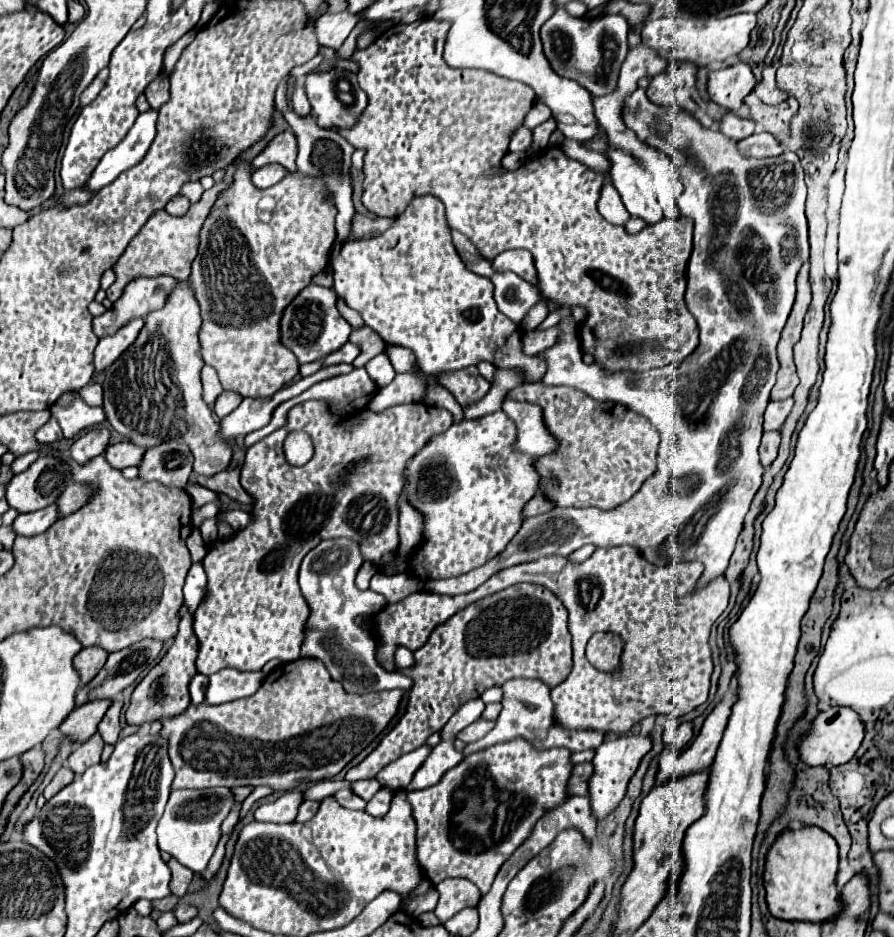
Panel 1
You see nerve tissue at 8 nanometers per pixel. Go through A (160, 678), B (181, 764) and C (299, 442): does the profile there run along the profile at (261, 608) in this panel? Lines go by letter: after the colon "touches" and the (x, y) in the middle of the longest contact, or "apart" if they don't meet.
A: touches (198, 643)
B: touches (291, 660)
C: touches (312, 448)

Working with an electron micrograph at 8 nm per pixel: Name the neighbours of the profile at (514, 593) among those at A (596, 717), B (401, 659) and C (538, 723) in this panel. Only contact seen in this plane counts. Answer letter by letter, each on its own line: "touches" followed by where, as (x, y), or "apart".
A: touches (504, 589)
B: touches (409, 665)
C: touches (529, 678)

